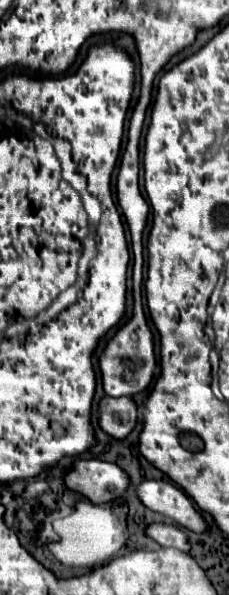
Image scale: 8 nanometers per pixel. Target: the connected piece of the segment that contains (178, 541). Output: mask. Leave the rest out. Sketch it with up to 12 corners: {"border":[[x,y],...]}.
{"border":[[152,523],[146,535],[160,547],[184,553],[190,543],[184,531],[174,525]]}

